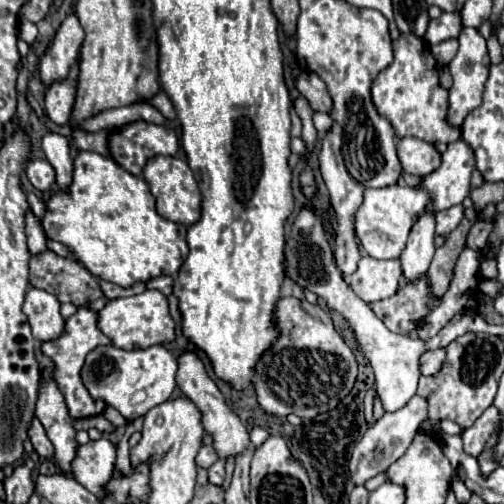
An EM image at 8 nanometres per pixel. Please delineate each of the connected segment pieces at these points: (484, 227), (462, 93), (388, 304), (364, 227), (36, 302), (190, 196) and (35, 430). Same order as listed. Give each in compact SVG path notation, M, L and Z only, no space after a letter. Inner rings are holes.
M477 221L470 229L466 246L473 250L482 250L486 244L491 233L490 224L486 221Z
M465 27L459 35L459 51L449 63L449 71L453 77L453 85L449 89L449 123L461 127L463 119L467 117L469 111L481 105L481 95L483 95L483 85L489 77L489 53L485 39L477 33L473 27Z
M421 279L417 283L403 285L393 297L371 303L373 313L385 323L385 327L393 333L407 335L415 329L421 319L439 303L439 299L431 297L427 281Z
M465 141L449 143L447 151L443 153L443 163L437 171L421 179L421 185L417 187L401 187L391 185L383 189L367 189L363 205L355 213L355 233L361 241L367 255L373 259L397 259L401 251L405 249L409 231L413 223L425 215L427 205L433 203L433 213L441 213L453 205L463 203L465 197L469 197L471 191L471 171L475 169L473 151Z
M31 287L25 295L25 305L23 313L29 319L33 337L37 341L53 341L63 335L65 329L65 319L61 317L59 311L61 303L55 295L49 295L47 291Z
M155 155L153 159L147 161L143 169L143 177L151 187L151 193L157 199L157 211L175 223L183 225L193 225L199 219L201 213L201 191L197 185L197 179L193 171L189 169L187 161L179 157L169 157L169 155Z
M33 419L33 427L29 429L29 437L31 437L31 443L41 459L53 459L53 443L47 439L43 425L37 419Z

